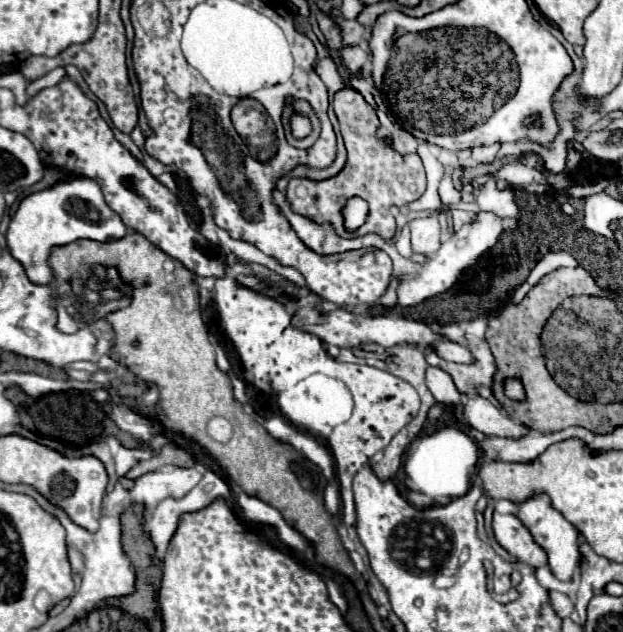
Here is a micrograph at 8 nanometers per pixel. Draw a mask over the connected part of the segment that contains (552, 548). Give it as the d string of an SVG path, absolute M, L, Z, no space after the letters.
M535 495L531 499L527 499L525 503L519 505L519 515L521 523L531 531L533 539L537 545L541 545L549 557L549 567L553 571L553 575L559 579L559 581L571 581L573 577L573 571L583 563L583 555L579 551L579 533L577 529L573 527L573 523L569 523L561 513L557 513L553 507L551 507L551 501L549 497L545 495Z

